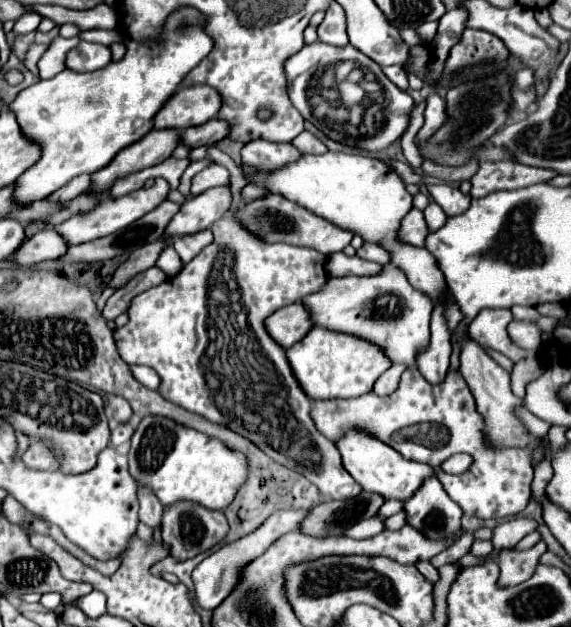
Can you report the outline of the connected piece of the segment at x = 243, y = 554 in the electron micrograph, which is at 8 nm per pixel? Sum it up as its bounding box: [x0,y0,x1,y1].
[192,511,308,609]

